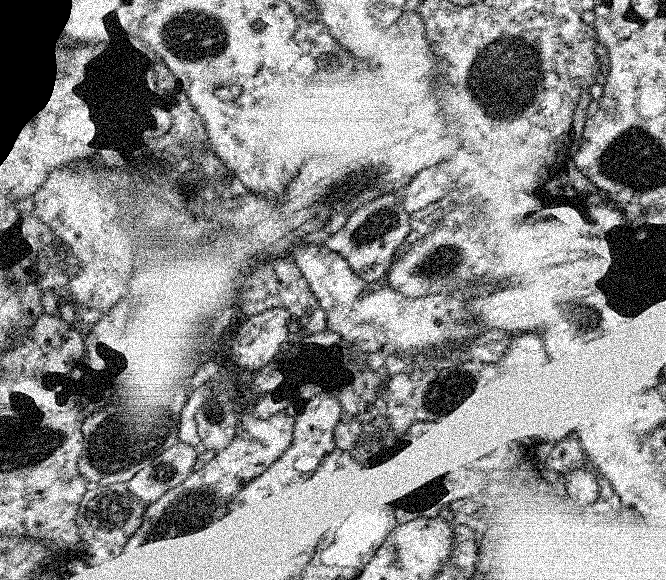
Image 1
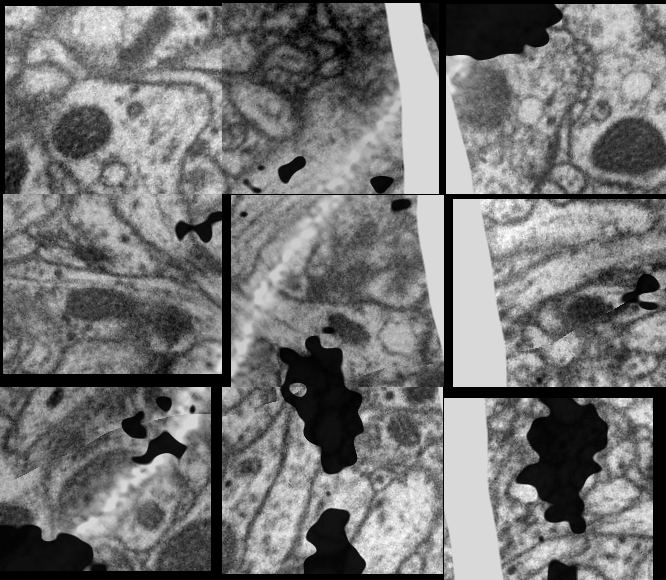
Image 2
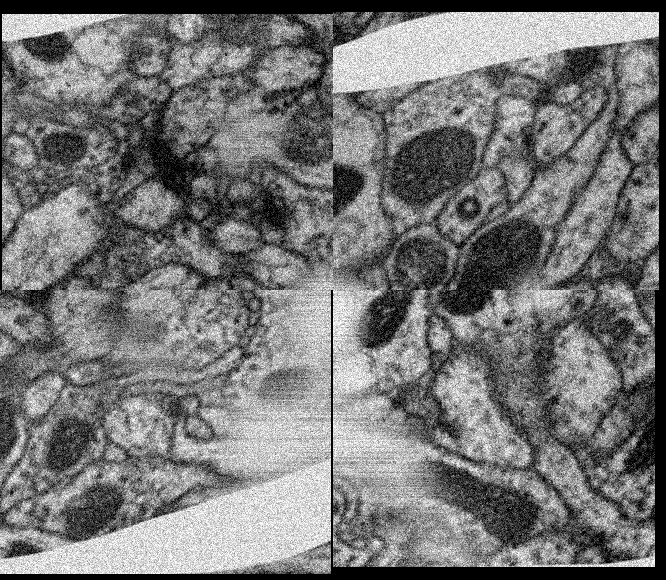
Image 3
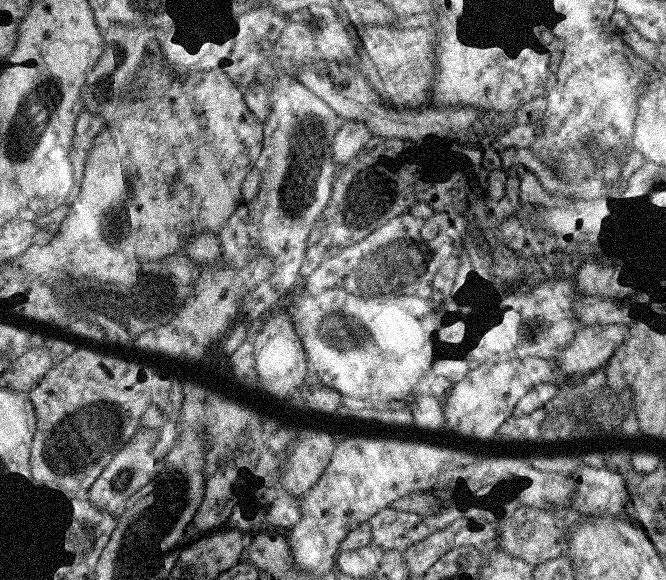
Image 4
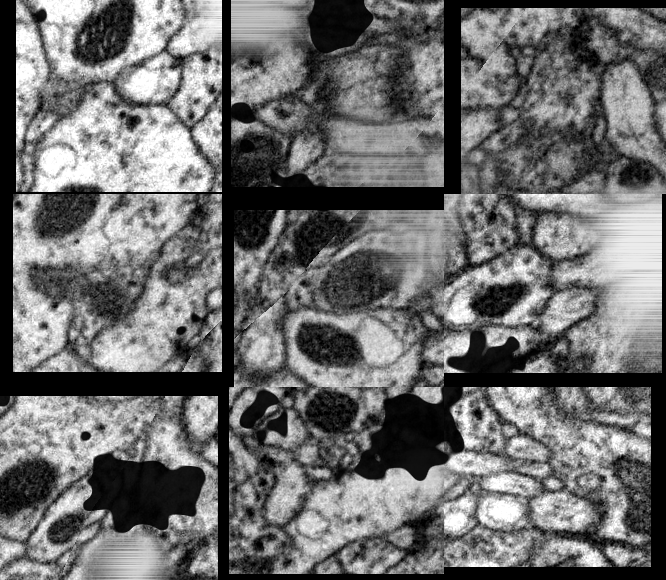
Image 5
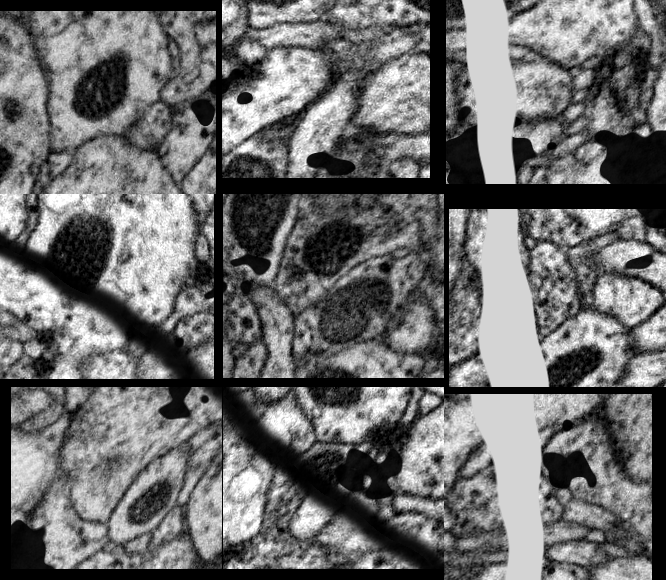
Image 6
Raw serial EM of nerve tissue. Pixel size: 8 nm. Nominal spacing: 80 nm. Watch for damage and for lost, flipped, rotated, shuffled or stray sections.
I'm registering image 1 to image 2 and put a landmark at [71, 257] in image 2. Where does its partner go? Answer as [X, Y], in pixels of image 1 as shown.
[159, 182]

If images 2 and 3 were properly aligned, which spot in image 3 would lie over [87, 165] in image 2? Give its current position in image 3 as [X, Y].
[464, 325]

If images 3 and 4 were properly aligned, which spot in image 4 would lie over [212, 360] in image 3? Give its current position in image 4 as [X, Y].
[512, 112]

